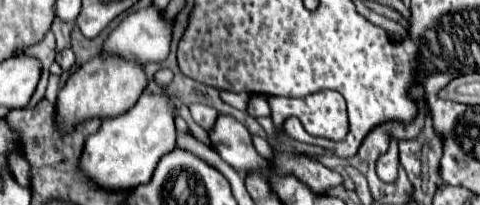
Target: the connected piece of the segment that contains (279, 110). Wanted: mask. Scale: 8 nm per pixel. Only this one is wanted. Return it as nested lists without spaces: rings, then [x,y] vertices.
[[[321,90],[317,94],[311,94],[307,98],[269,98],[269,106],[273,110],[273,122],[277,128],[283,128],[285,118],[297,116],[303,124],[303,128],[309,134],[331,138],[331,140],[343,140],[349,132],[349,118],[345,112],[345,98],[339,92],[333,90]]]

